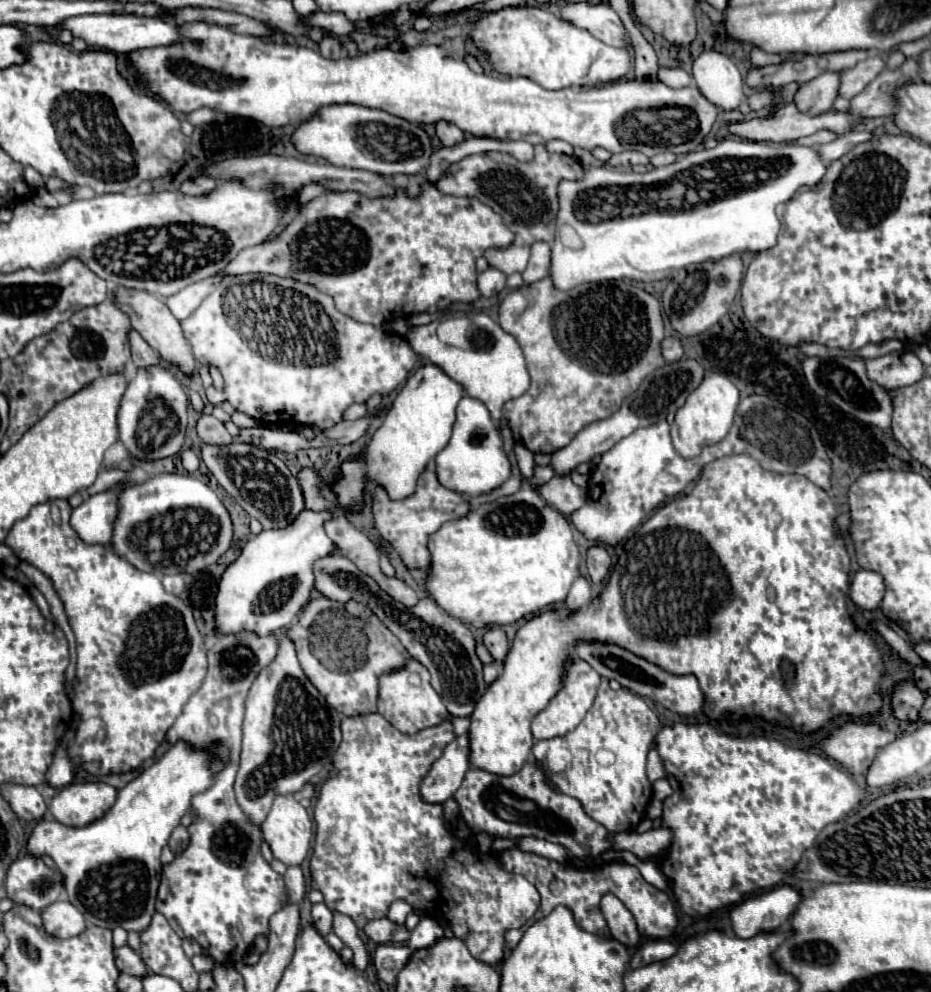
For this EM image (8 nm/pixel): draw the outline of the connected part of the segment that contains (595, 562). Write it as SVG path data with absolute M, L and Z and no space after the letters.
M604 547L588 549L586 567L588 567L588 575L590 575L592 583L602 585L608 579L610 569L612 569L612 561L610 561L610 555L606 553L606 549Z

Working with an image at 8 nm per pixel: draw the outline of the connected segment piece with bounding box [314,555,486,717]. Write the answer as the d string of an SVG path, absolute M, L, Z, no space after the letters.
M342 555L322 557L314 563L314 589L328 599L346 603L348 599L364 601L372 607L372 611L380 617L380 621L400 639L406 651L432 675L432 687L442 691L442 703L454 717L470 717L476 701L486 691L486 683L482 679L482 663L474 653L474 637L468 627L456 617L450 617L442 611L432 597L424 597L414 607L398 605L388 593L384 593L374 579L360 573L358 567Z

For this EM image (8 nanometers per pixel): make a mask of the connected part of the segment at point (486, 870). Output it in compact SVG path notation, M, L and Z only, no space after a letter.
M378 713L342 719L342 743L334 755L336 773L322 785L314 809L316 841L310 859L312 887L324 893L324 903L330 911L352 917L360 929L370 919L386 917L392 901L404 899L418 909L420 915L432 915L450 927L478 961L492 965L504 957L506 929L522 927L536 913L540 895L522 875L506 873L496 855L484 855L472 847L464 849L452 829L442 821L442 805L430 805L420 799L418 785L422 777L452 739L450 721L416 735L404 735Z

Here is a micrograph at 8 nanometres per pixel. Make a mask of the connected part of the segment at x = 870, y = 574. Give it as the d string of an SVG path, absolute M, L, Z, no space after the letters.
M858 571L850 585L850 599L856 607L872 611L882 603L884 583L882 575L874 571Z

